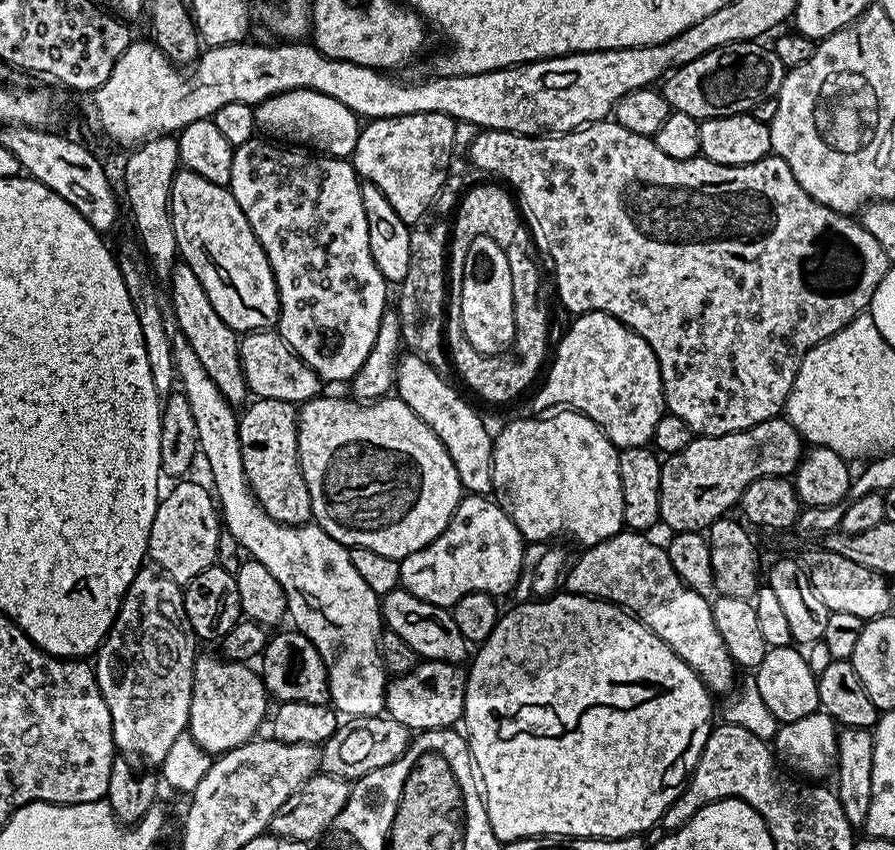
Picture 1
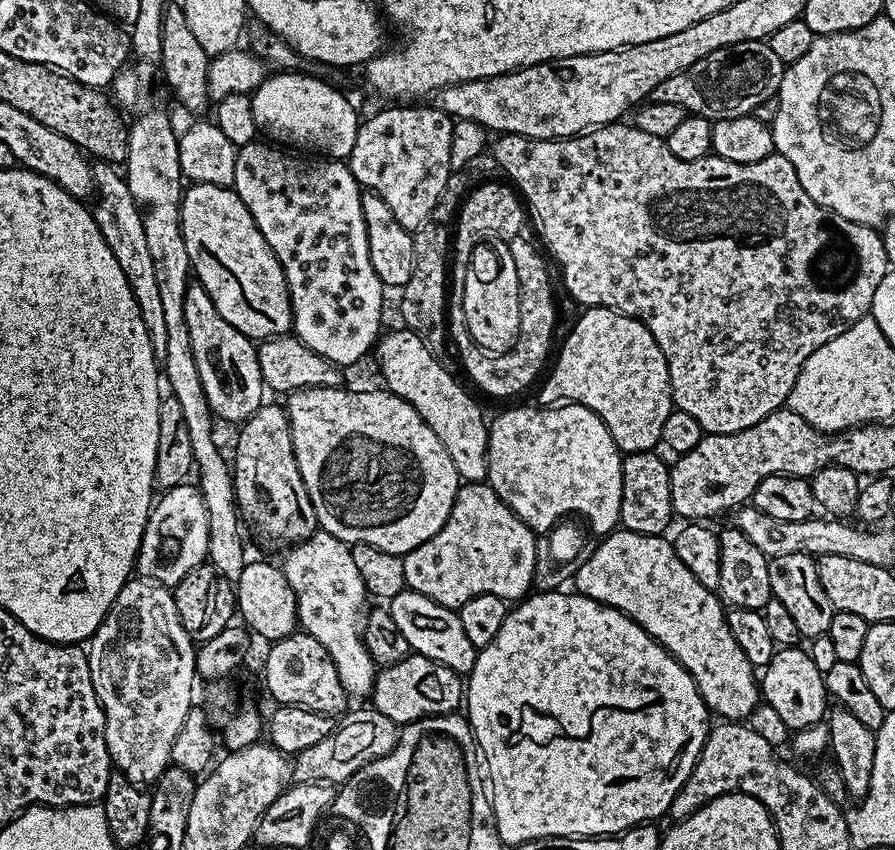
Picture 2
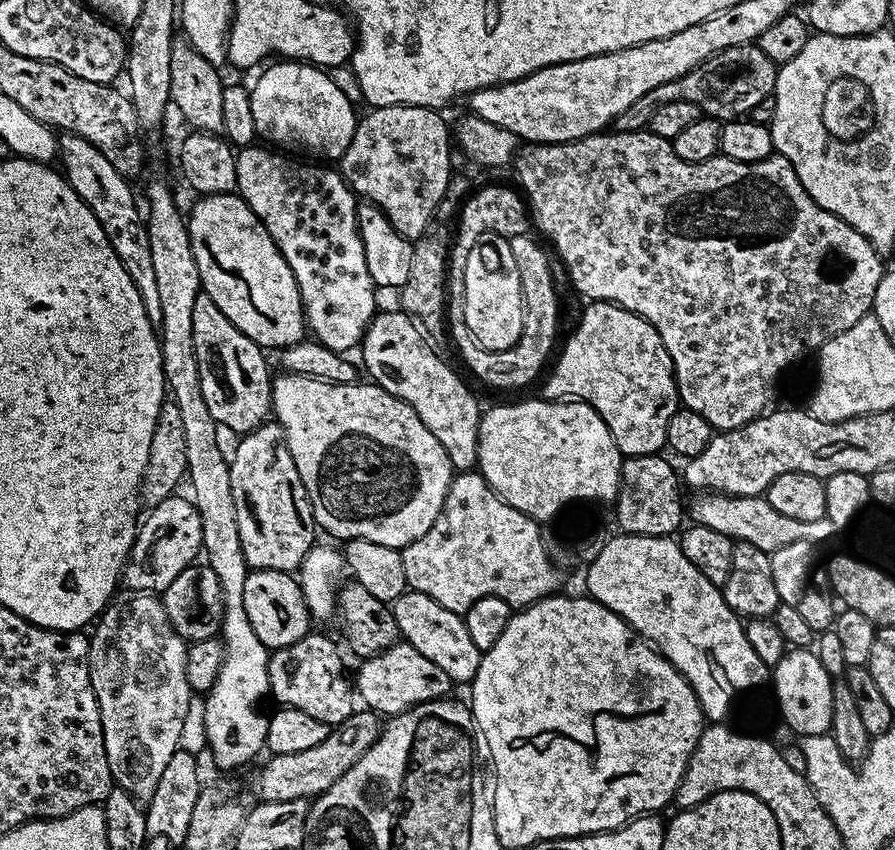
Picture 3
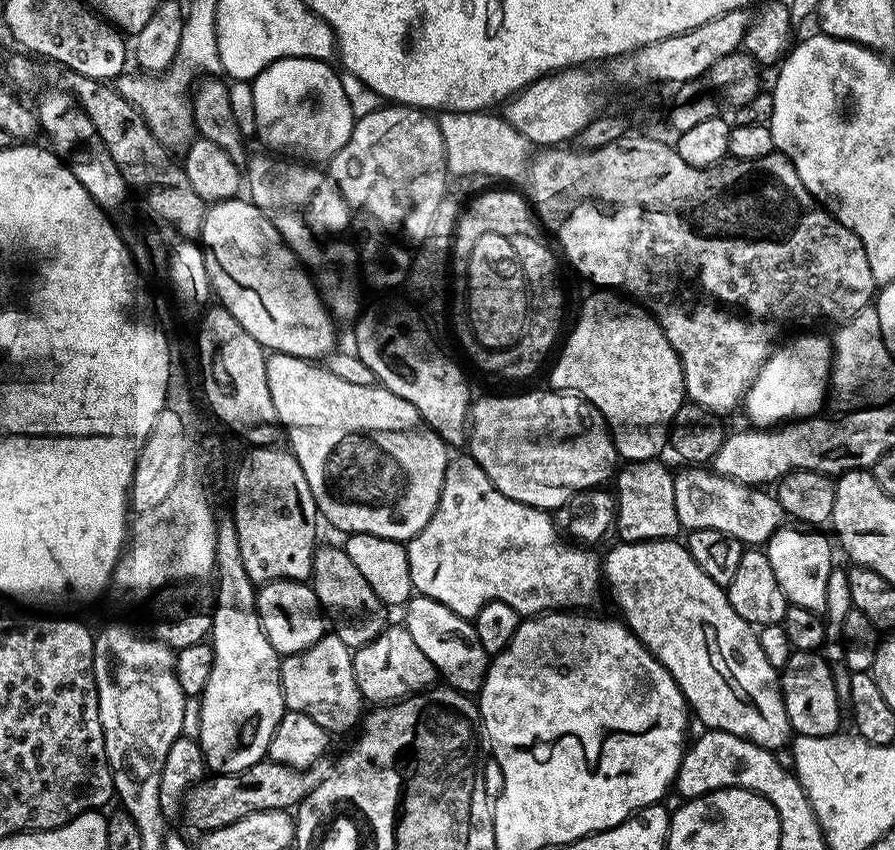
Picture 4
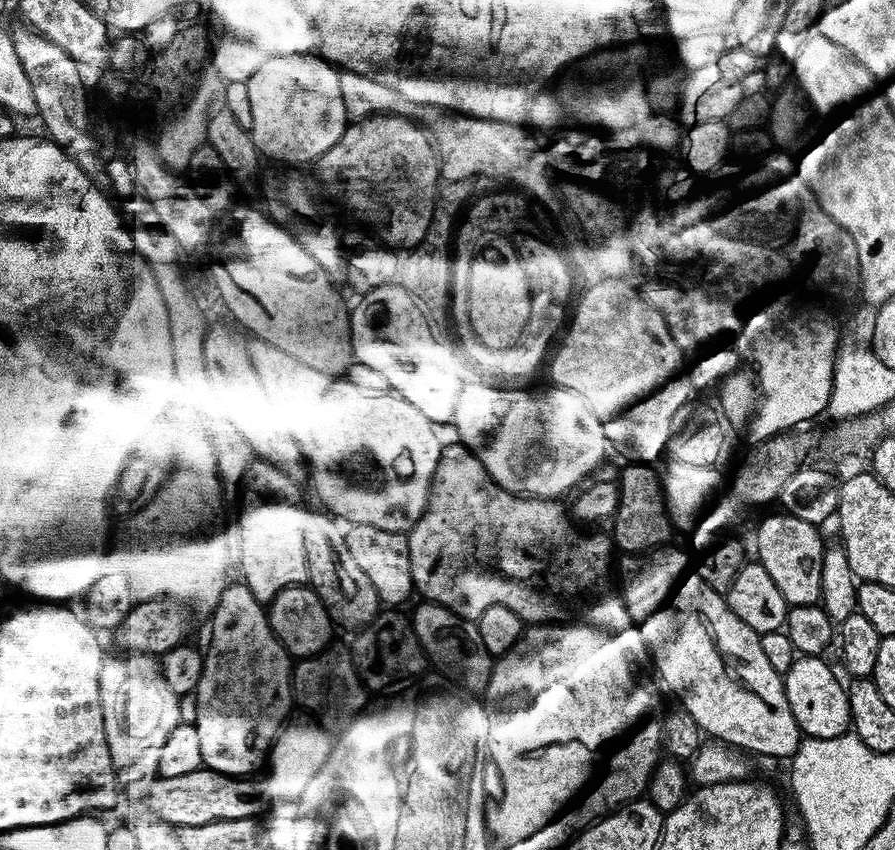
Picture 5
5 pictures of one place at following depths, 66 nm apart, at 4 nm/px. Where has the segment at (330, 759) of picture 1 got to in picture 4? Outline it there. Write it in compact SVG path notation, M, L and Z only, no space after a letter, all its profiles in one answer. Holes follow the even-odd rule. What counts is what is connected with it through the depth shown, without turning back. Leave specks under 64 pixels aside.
M262 759L254 766L250 766L246 770L235 774L212 774L207 778L195 784L194 787L184 795L183 798L183 819L188 819L194 827L199 830L211 830L221 828L222 826L230 826L230 822L238 822L242 818L246 818L246 814L254 814L255 812L265 812L266 810L292 810L300 805L300 803L311 794L314 786L318 786L330 771L330 764L327 759L318 761L310 768L291 768L285 764L279 764L270 759Z

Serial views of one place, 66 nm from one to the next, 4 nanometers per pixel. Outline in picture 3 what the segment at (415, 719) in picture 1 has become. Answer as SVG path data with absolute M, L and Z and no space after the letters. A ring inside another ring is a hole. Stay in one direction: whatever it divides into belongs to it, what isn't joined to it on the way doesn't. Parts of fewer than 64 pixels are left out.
M407 642L391 644L385 652L379 652L376 656L369 656L363 661L364 664L354 672L354 688L365 700L367 707L372 712L384 718L391 718L412 708L422 702L431 700L443 700L454 688L454 682L442 670L442 666L434 666L426 654L418 654L414 646Z

